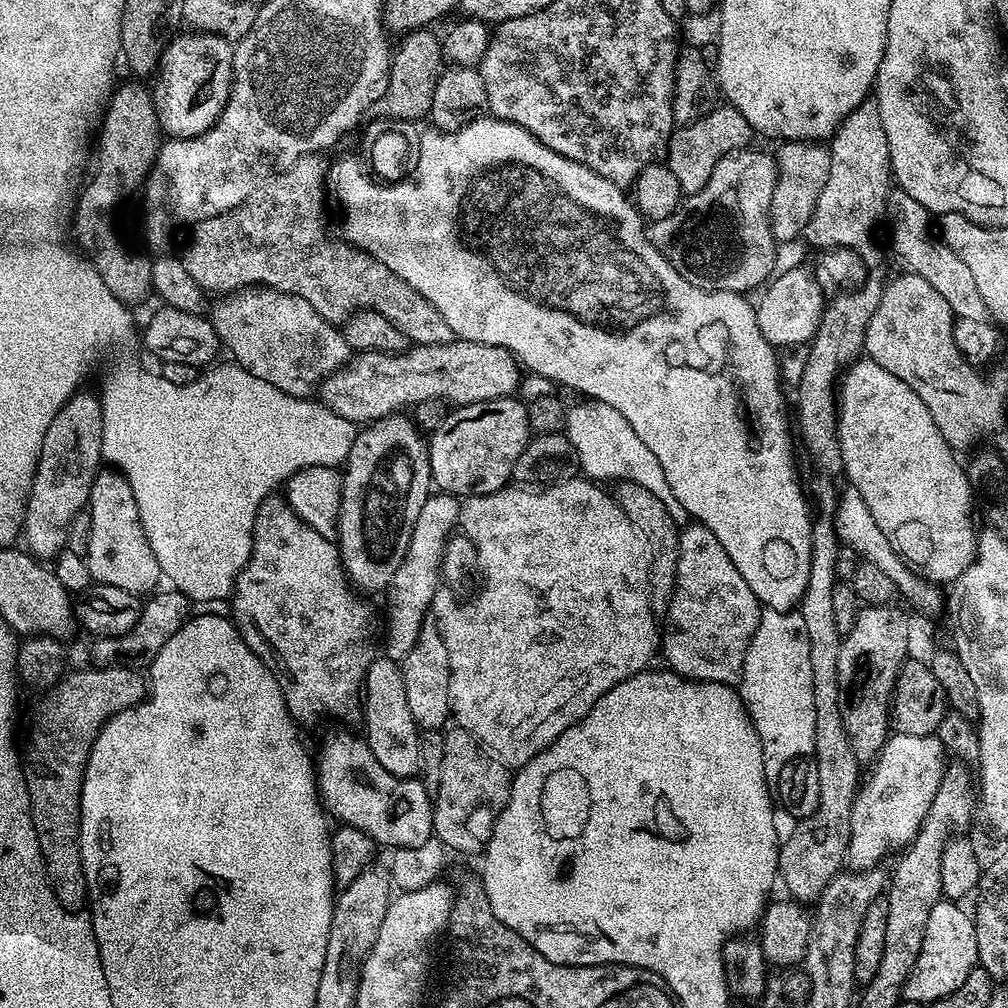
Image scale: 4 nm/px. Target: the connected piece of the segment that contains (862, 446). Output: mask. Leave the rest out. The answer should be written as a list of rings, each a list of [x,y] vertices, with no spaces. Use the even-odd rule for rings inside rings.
[[[857,358],[844,370],[838,381],[838,438],[844,463],[843,475],[858,490],[862,502],[870,506],[878,530],[921,576],[940,586],[951,585],[976,557],[977,525],[972,525],[972,495],[965,465],[956,461],[957,453],[942,438],[942,430],[934,426],[926,402],[890,370],[882,370],[878,362]]]

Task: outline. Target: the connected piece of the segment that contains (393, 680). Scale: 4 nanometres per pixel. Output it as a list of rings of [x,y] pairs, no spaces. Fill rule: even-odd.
[[[378,656],[371,664],[364,679],[362,693],[362,713],[366,724],[365,739],[380,766],[385,767],[395,777],[415,777],[421,769],[420,729],[414,722],[406,699],[403,667],[395,660]]]

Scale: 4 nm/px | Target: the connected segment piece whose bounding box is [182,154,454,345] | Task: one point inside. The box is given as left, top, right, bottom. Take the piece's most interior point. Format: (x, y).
(278, 237)

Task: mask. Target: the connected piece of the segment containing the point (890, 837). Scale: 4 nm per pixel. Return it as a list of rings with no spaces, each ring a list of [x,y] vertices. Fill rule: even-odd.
[[[936,734],[889,735],[888,741],[871,765],[872,773],[863,777],[850,810],[850,842],[846,864],[849,869],[877,867],[888,855],[911,844],[924,825],[930,802],[938,794],[946,763],[946,751]]]

